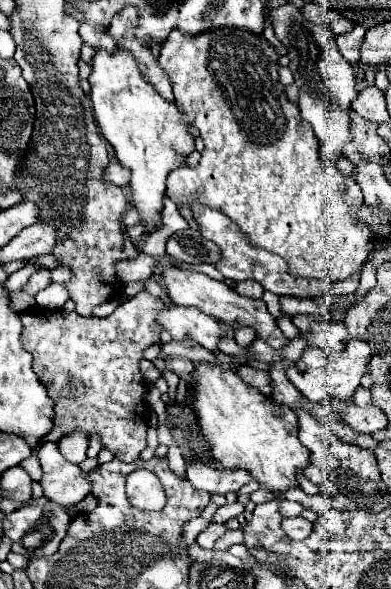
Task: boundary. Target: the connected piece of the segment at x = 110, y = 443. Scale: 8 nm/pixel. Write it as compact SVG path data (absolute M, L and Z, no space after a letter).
M140 291L138 295L126 299L116 311L104 319L96 317L82 317L76 311L48 311L48 309L28 309L20 313L22 319L22 347L32 353L32 369L46 385L50 399L54 401L54 425L62 427L64 435L72 433L74 429L82 429L86 435L92 431L100 433L102 447L114 453L114 457L132 463L138 459L140 451L146 447L146 381L140 373L140 359L144 349L152 343L160 341L160 323L156 317L166 309L166 305L152 297L148 291Z

